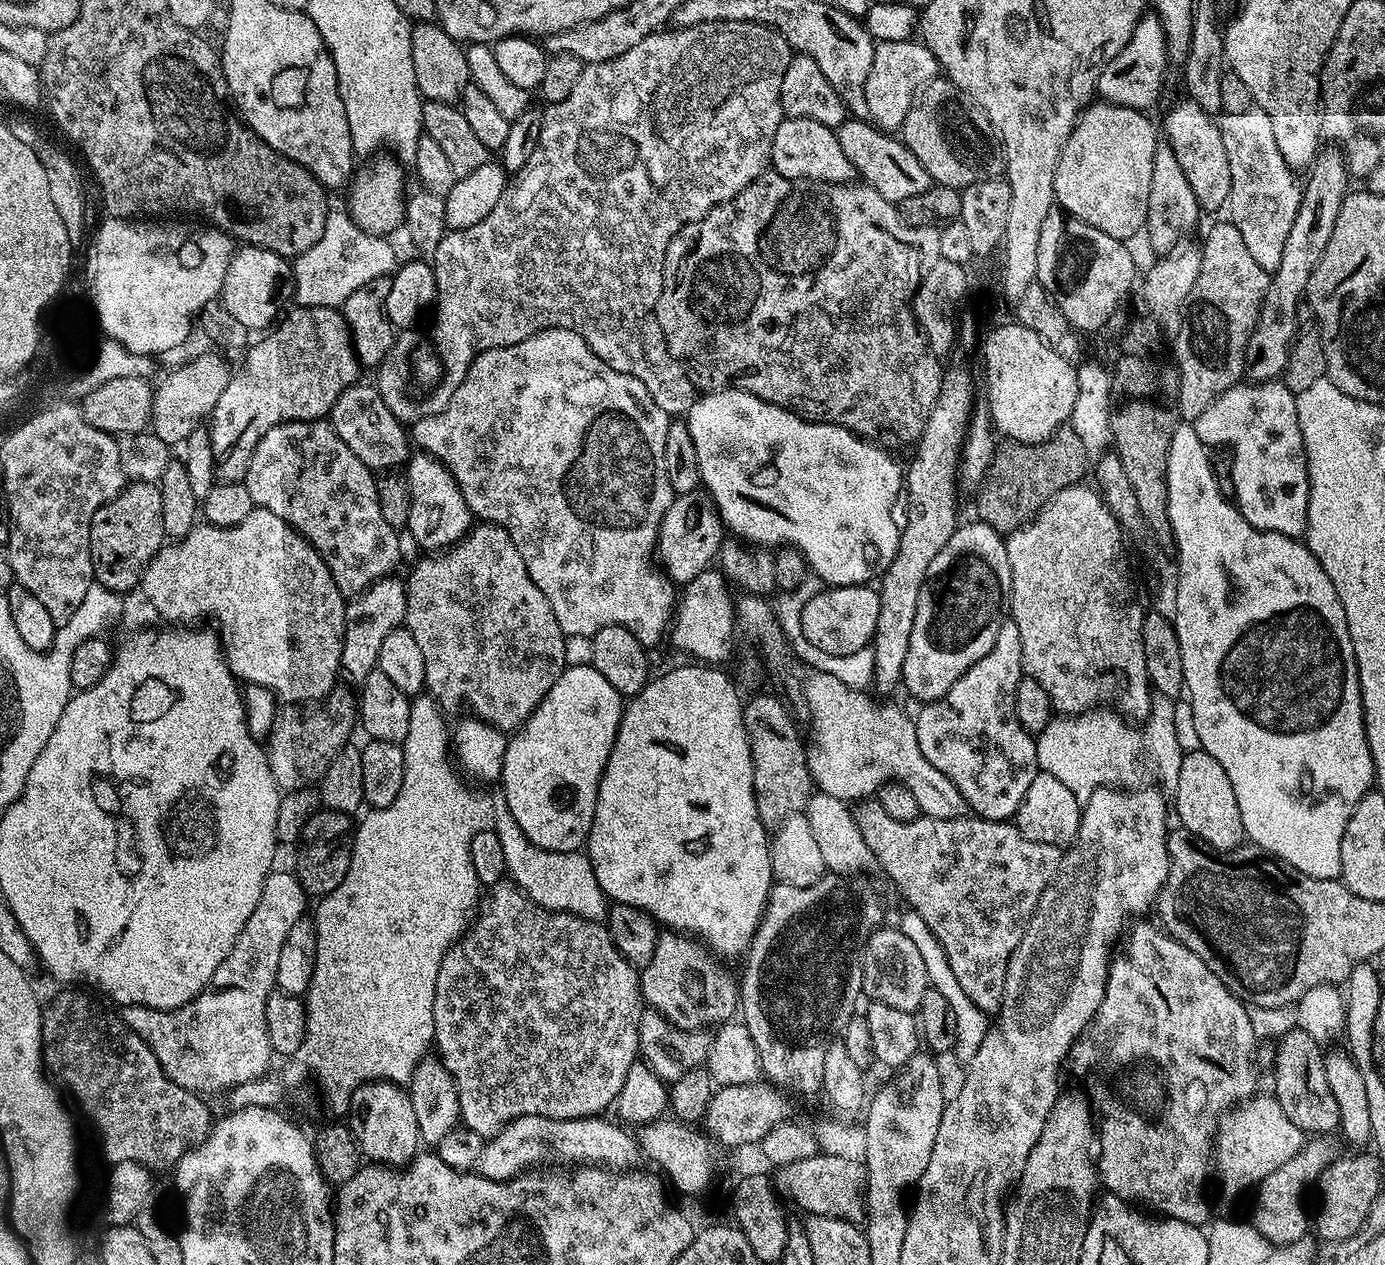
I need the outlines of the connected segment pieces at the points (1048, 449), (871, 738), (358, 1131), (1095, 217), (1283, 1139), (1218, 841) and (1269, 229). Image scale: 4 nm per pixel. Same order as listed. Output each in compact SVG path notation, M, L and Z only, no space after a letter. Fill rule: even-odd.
M1065 426L1050 438L1037 444L1023 444L1005 439L997 443L996 453L984 475L976 496L979 519L995 532L1017 532L1027 524L1049 500L1071 484L1081 483L1090 472L1090 455L1078 434ZM1089 461L1089 464L1088 464Z
M809 671L802 684L802 700L808 703L812 719L812 744L807 745L808 769L813 785L819 791L839 800L859 802L871 797L883 784L904 784L918 798L921 813L934 818L958 818L969 815L966 798L958 794L958 786L934 770L918 746L916 722L896 704L879 704L875 695L838 682L834 674Z
M369 1080L367 1084L356 1087L352 1099L348 1101L346 1124L351 1129L361 1157L380 1166L406 1166L418 1155L422 1144L409 1093L401 1085L391 1084L389 1080Z
M1092 102L1081 111L1076 125L1068 135L1064 149L1060 152L1058 166L1054 174L1056 204L1069 216L1078 218L1110 238L1131 241L1136 231L1148 222L1148 199L1150 198L1150 178L1154 178L1154 154L1158 137L1139 108L1124 108L1121 104Z
M1257 1094L1250 1100L1245 1100L1243 1104L1237 1104L1227 1114L1220 1117L1220 1123L1216 1130L1216 1139L1214 1141L1214 1172L1220 1175L1220 1188L1228 1196L1236 1196L1239 1192L1255 1189L1266 1178L1266 1174L1274 1174L1278 1166L1285 1162L1290 1162L1294 1154L1303 1148L1306 1143L1306 1133L1298 1130L1290 1118L1278 1106L1275 1095Z
M1202 750L1185 751L1182 758L1182 766L1178 766L1178 782L1174 785L1176 792L1176 804L1174 800L1174 816L1180 819L1179 823L1198 838L1202 838L1210 846L1214 846L1219 852L1231 852L1239 849L1245 843L1244 827L1242 826L1242 814L1238 814L1238 798L1234 798L1234 786L1230 786L1230 778L1226 778L1226 770L1210 754Z
M1252 107L1242 114L1230 114L1224 112L1219 117L1222 142L1226 146L1226 158L1230 161L1230 198L1226 205L1229 212L1230 223L1238 226L1238 234L1246 241L1250 249L1250 255L1258 261L1258 266L1270 274L1278 270L1278 264L1282 262L1282 250L1286 247L1286 238L1290 238L1290 226L1294 226L1294 217L1298 215L1300 205L1301 185L1296 184L1297 173L1282 158L1282 150L1278 150L1278 141L1274 138L1274 130L1270 127L1270 118L1261 108Z

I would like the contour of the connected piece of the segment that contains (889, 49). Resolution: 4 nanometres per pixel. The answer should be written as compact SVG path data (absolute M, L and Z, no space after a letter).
M919 39L879 41L874 50L874 62L870 62L870 78L866 78L867 119L881 130L899 130L904 124L910 106L916 101L917 92L925 82L937 79L937 76L936 56Z

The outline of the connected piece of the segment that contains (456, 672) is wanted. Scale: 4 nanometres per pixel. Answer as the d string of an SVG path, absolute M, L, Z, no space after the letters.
M487 522L477 523L468 535L463 536L453 547L437 551L435 555L424 554L421 556L424 557L413 566L412 573L406 576L406 598L408 601L406 602L403 627L408 628L410 634L414 634L414 642L418 642L418 647L422 650L422 658L426 662L424 687L427 695L435 698L440 708L444 710L456 708L465 700L472 707L470 709L471 715L480 717L488 724L493 724L495 728L505 734L522 727L530 718L532 711L540 705L542 698L546 698L550 686L554 686L554 682L564 673L566 667L564 631L562 626L558 626L558 618L554 618L554 610L550 606L546 594L542 594L542 590L538 590L538 586L530 578L528 561L524 559L519 546L512 541L508 531L499 528L497 524Z

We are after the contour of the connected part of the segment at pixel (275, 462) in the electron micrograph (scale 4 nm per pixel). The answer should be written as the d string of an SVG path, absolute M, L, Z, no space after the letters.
M327 419L295 420L274 426L262 434L258 446L248 463L248 469L242 481L246 490L250 490L253 505L278 514L296 532L299 532L316 553L326 562L338 590L345 597L355 598L360 593L383 580L393 571L392 567L400 560L400 540L397 529L382 518L382 506L378 506L378 490L373 469L367 468L338 438Z

